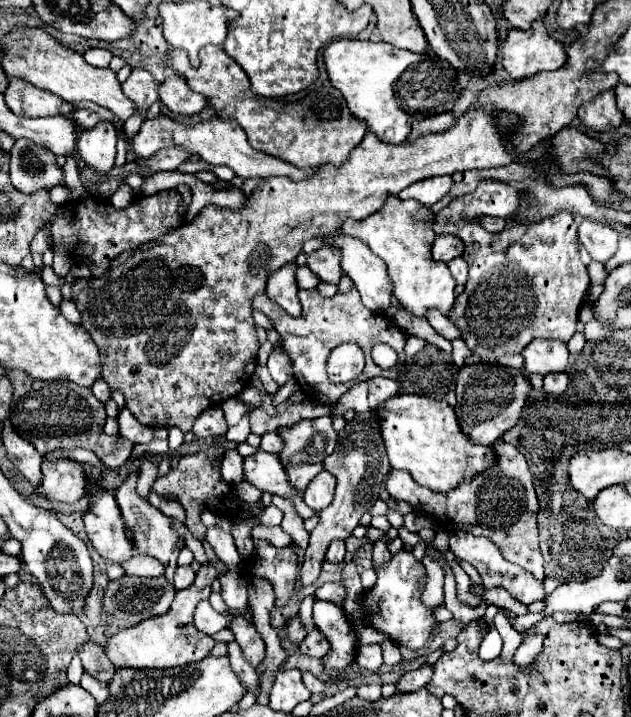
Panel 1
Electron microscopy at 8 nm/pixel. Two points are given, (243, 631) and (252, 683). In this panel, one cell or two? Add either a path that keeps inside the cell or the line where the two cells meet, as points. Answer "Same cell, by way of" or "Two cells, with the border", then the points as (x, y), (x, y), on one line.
Two cells, with the border (235, 640), (241, 647), (249, 664), (256, 668)

